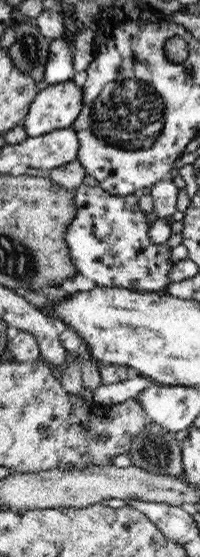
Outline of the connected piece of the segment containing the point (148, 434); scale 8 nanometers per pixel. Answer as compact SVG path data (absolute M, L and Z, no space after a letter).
M149 422L144 432L138 433L137 437L131 440L128 453L131 455L133 466L143 471L161 476L182 476L182 448L181 441L175 438L175 432L168 432L158 423Z

